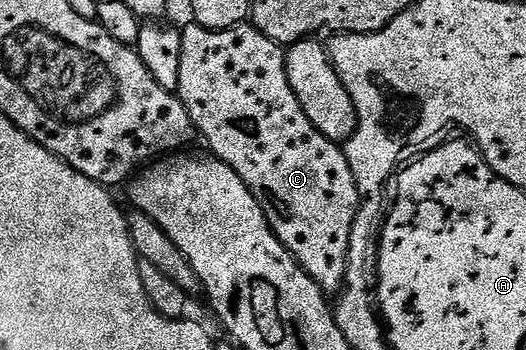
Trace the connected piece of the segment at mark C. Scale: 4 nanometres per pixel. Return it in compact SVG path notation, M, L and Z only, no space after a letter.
M188 24L187 27L182 27L181 33L183 35L181 40L181 76L179 77L177 93L189 112L192 127L197 131L198 137L200 134L207 141L207 146L211 149L208 151L220 162L233 168L233 172L237 172L237 176L241 176L241 180L245 180L245 184L261 204L272 232L279 237L284 248L299 261L299 267L322 288L324 294L328 296L338 295L343 288L345 272L347 271L347 257L349 256L349 240L353 232L355 217L359 211L357 180L353 180L353 168L349 168L349 160L344 147L338 142L331 142L325 136L321 136L321 132L317 132L317 128L313 128L313 124L309 124L309 116L305 116L305 112L289 84L287 56L284 47L280 46L278 42L269 40L269 36L265 36L250 24L244 24L244 26L236 24L230 28L217 30L206 30L200 26Z

